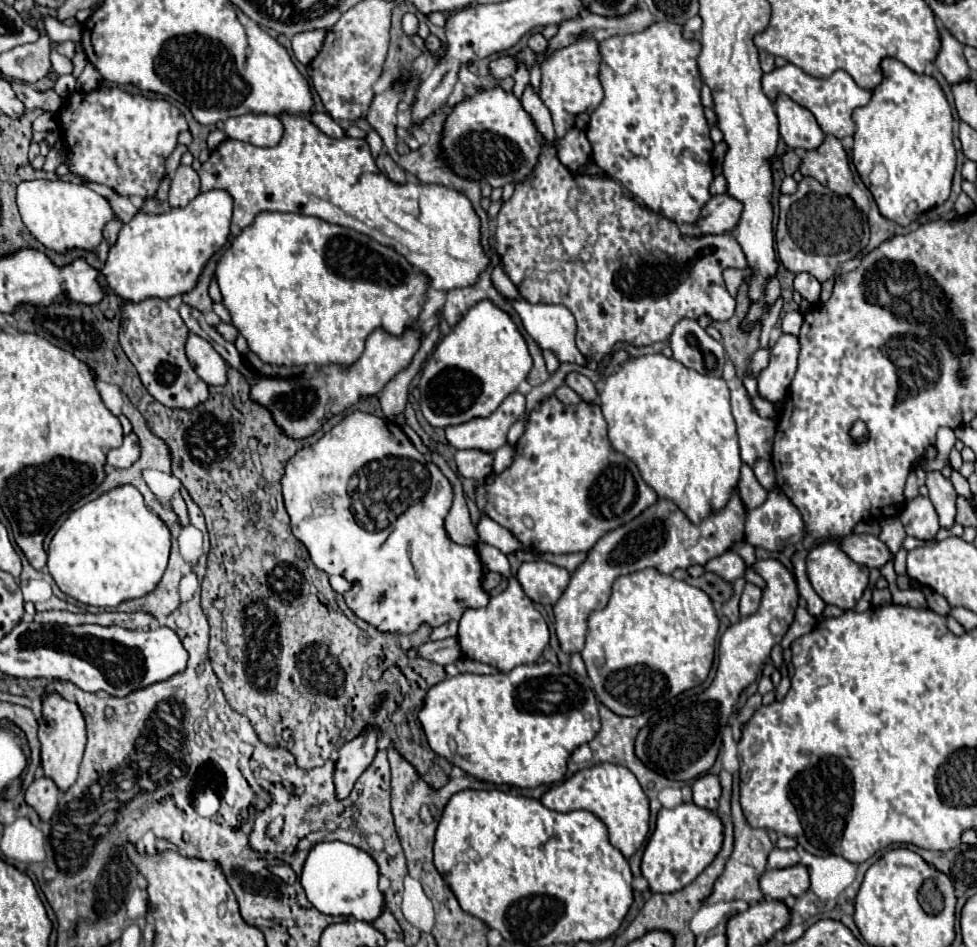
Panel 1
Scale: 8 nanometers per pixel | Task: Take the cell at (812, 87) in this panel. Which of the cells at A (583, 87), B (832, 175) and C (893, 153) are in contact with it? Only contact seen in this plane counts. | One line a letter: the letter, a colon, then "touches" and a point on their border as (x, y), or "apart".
A: apart
B: touches (835, 137)
C: touches (855, 109)

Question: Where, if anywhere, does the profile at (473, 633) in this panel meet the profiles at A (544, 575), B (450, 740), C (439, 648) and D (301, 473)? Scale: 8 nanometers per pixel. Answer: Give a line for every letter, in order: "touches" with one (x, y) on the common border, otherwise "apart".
A: touches (523, 589)
B: touches (516, 665)
C: touches (460, 646)
D: touches (475, 609)

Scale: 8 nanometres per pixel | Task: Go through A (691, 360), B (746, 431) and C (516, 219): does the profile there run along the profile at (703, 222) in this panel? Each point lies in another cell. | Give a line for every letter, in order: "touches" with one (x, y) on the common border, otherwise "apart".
A: apart
B: apart
C: touches (714, 234)

